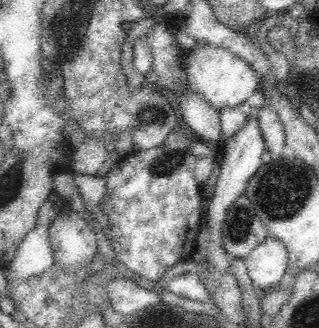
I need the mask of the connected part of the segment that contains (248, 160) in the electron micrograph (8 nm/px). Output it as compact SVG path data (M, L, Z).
M256 116L246 122L244 128L240 128L236 132L236 136L228 139L226 148L224 148L224 156L222 156L222 165L220 166L220 176L216 184L216 190L212 192L210 198L207 198L207 218L208 229L210 229L210 241L207 251L207 266L214 273L229 272L230 256L224 249L222 236L222 227L230 206L248 188L248 184L252 176L260 170L264 162L262 155L266 151L266 144L262 139L260 126Z

